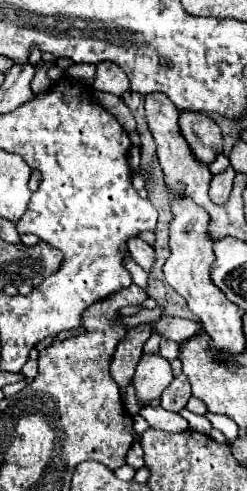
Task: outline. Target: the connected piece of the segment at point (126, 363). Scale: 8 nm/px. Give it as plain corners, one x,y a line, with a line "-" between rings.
150,323
136,325
136,327
128,329
126,337
116,347
114,359
110,363
110,375
118,383
122,393
126,391
128,383
132,381
132,371
136,367
136,359
140,359
140,351
142,351
142,347
150,335
152,335

